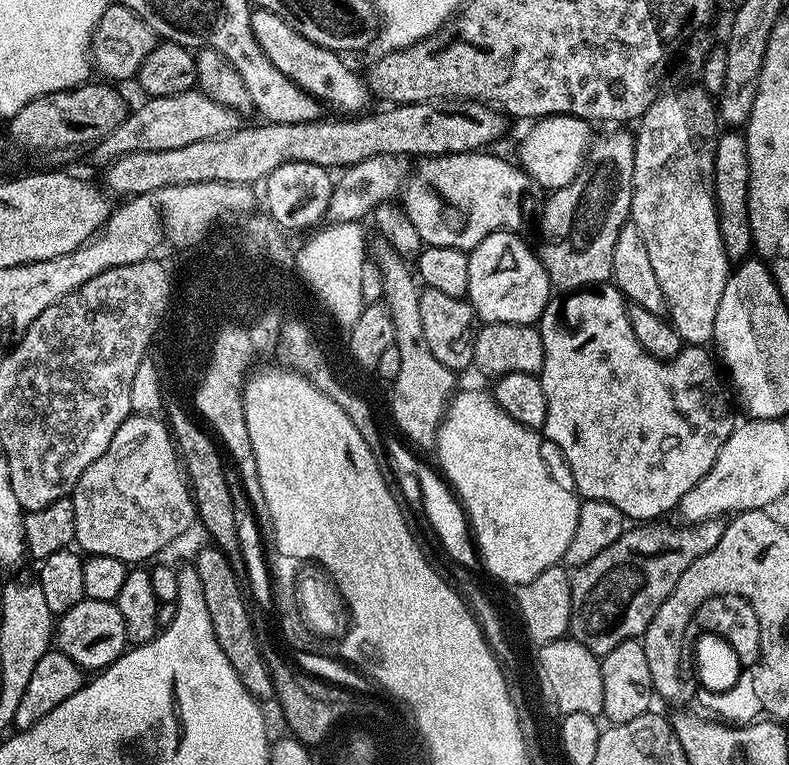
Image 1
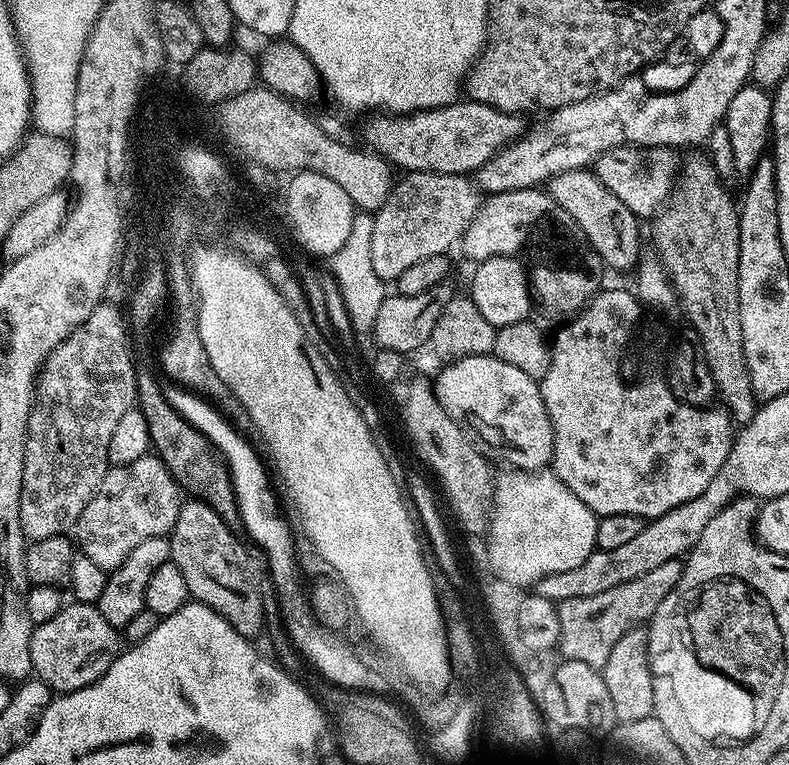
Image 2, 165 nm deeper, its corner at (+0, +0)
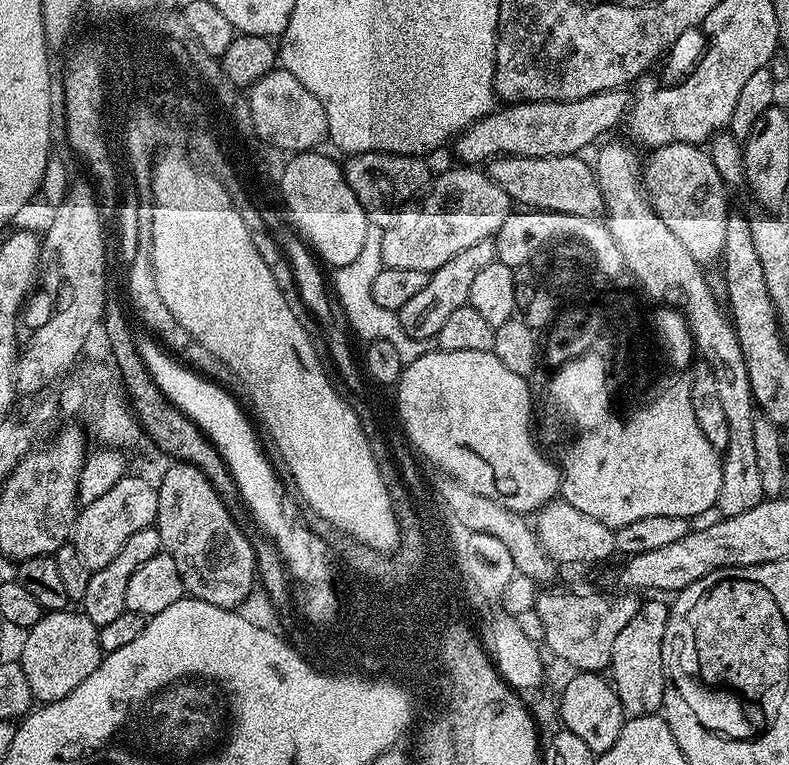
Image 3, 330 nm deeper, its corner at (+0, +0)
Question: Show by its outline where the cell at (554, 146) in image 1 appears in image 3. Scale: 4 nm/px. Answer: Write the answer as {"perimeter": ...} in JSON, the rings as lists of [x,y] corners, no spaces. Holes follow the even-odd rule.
{"perimeter":[[[667,144],[655,149],[649,156],[652,157],[646,160],[642,168],[642,187],[649,204],[658,214],[658,218],[662,218],[662,222],[666,222],[671,232],[682,241],[682,246],[686,246],[688,253],[694,254],[696,261],[702,266],[708,266],[715,260],[717,263],[724,255],[726,222],[730,209],[727,196],[729,193],[726,191],[724,179],[718,174],[718,170],[714,170],[714,162],[699,144]]]}

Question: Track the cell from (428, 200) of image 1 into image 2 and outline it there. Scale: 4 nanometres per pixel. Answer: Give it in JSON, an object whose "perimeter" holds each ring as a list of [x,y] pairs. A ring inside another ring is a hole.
{"perimeter":[[[540,186],[497,192],[489,195],[485,200],[488,201],[485,204],[483,201],[477,207],[458,241],[458,248],[461,248],[472,259],[472,262],[519,253],[519,248],[523,249],[527,245],[524,231],[528,228],[528,224],[535,225],[543,221],[546,216],[544,212],[553,211],[554,208],[553,201],[546,198],[545,189]]]}

